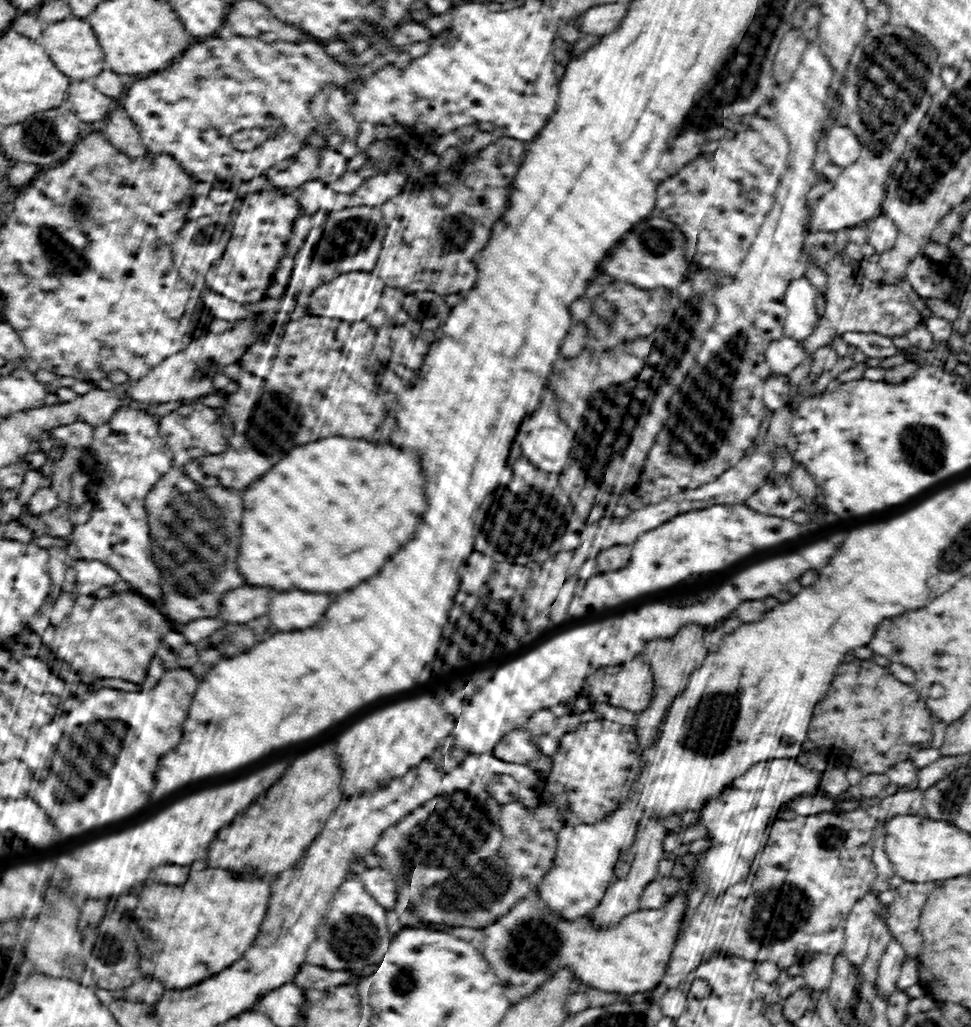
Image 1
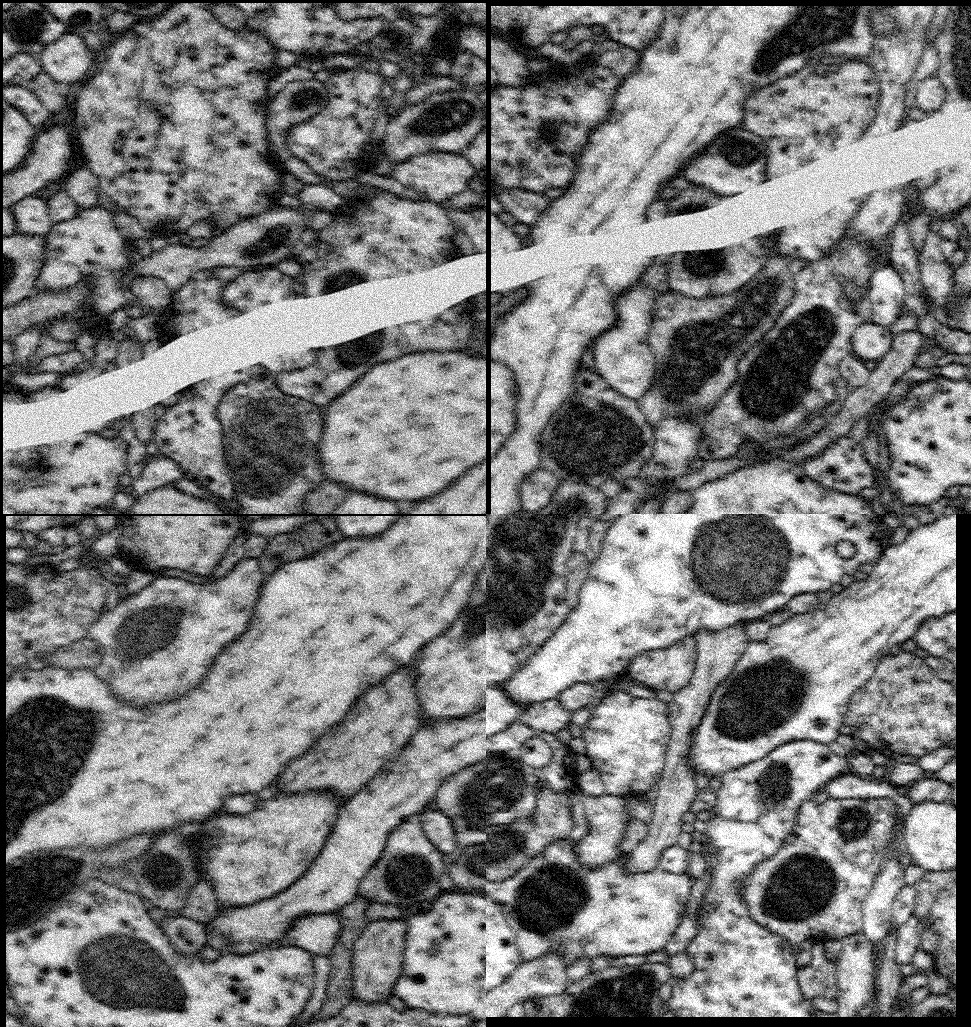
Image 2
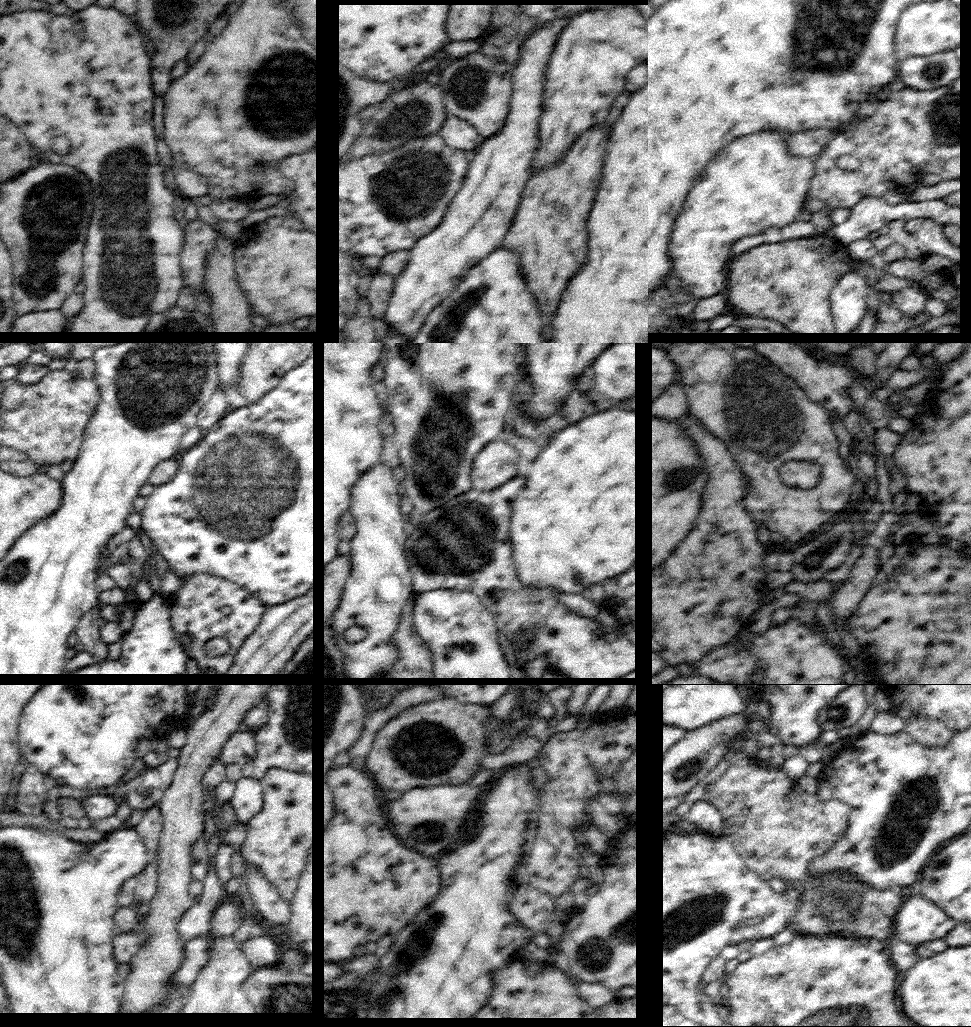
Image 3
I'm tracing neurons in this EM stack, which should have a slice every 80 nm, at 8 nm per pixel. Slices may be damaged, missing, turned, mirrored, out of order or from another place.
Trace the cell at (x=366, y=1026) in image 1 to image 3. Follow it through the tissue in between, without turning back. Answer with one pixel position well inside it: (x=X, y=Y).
(x=469, y=11)

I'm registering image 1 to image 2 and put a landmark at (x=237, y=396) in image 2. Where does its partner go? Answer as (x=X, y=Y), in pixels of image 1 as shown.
(x=159, y=493)

